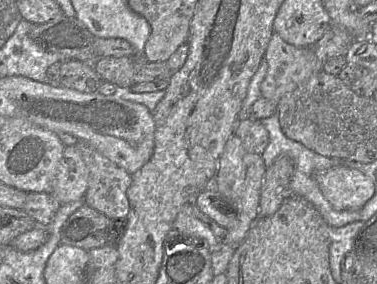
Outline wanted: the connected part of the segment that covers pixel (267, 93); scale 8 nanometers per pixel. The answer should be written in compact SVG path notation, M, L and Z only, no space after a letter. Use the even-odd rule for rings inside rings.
M273 33L265 51L264 59L268 64L268 71L261 83L261 97L276 104L287 93L294 91L312 75L322 70L324 63L320 62L312 48L297 48L286 43L277 33Z

